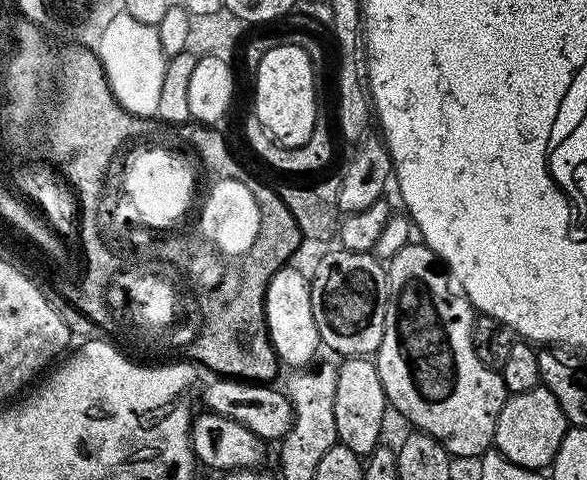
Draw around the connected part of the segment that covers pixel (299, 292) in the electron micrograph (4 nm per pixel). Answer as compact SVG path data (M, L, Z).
M295 264L282 266L277 276L269 280L269 288L265 296L265 312L267 331L280 363L287 365L288 362L289 365L295 366L291 368L303 368L314 363L315 353L321 350L321 343L317 324L313 320L311 284L308 275L306 273L303 275Z

